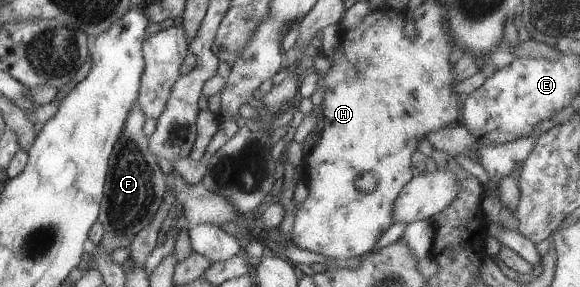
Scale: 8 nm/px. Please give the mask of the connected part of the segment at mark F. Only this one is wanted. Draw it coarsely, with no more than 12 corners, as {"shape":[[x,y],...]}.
{"shape":[[133,102],[108,158],[96,220],[135,236],[166,188]]}

